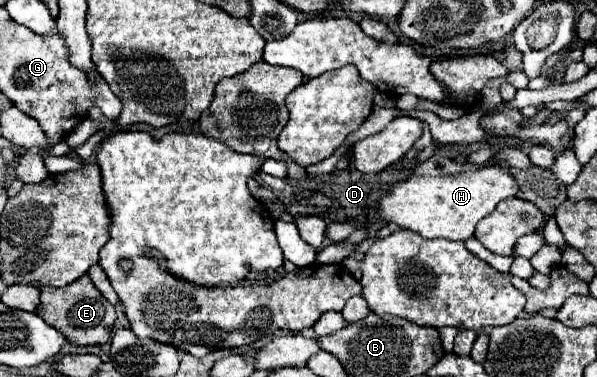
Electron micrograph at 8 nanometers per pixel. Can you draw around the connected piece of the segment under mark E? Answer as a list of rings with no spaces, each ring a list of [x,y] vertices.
[[[82,275],[80,279],[60,289],[42,287],[40,291],[42,291],[40,295],[42,301],[40,301],[40,309],[36,309],[36,315],[40,315],[48,325],[60,329],[64,337],[68,337],[68,341],[76,345],[102,345],[110,339],[116,321],[116,311],[92,285],[88,275]]]

